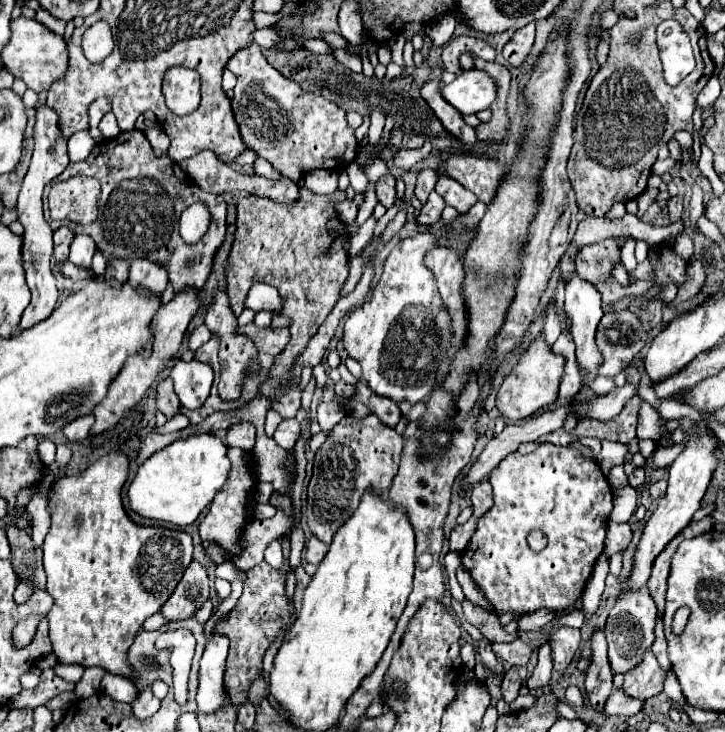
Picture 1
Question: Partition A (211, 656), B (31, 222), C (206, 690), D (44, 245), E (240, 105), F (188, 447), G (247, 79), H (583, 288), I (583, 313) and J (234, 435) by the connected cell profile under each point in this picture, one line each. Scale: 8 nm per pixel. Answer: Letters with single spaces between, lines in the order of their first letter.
A C
B D
E G
F
H I
J

